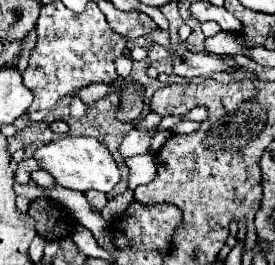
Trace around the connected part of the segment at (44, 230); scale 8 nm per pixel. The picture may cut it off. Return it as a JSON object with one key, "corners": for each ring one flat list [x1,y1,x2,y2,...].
{"corners":[[40,198,30,204,28,214,38,224,38,234,46,240,62,240,72,234,74,218,66,214,66,208,50,198]]}

